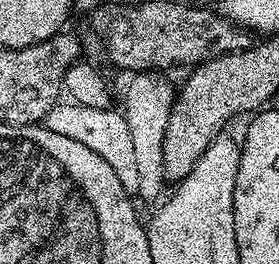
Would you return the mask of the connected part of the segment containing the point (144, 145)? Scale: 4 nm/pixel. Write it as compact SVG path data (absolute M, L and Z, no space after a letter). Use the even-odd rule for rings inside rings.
M134 72L129 78L129 86L125 89L125 108L123 114L131 131L134 155L138 168L139 199L156 202L163 194L166 186L163 171L163 139L167 131L167 119L171 119L171 111L175 100L175 89L172 89L156 72Z

